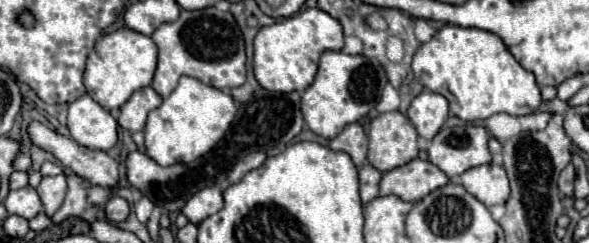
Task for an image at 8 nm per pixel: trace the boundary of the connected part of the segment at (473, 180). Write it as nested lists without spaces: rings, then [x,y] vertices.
[[[479,165],[461,175],[461,185],[487,207],[509,201],[509,179],[501,165]]]

